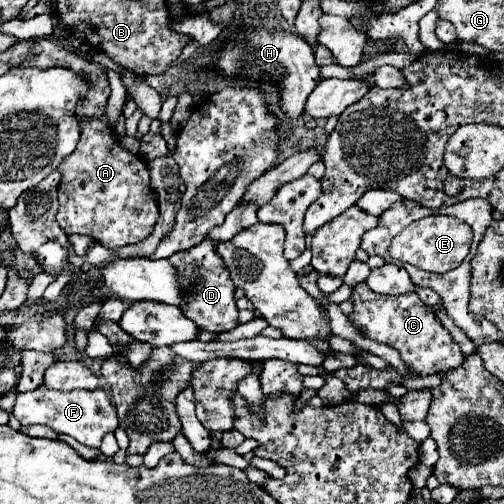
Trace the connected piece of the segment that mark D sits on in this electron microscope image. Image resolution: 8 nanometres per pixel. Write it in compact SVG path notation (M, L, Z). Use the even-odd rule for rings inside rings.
M202 240L200 244L176 252L168 258L168 262L176 270L176 278L180 282L180 292L184 292L184 304L180 304L180 310L186 318L190 318L200 330L210 332L224 332L234 330L238 326L238 308L234 298L234 284L230 280L228 268L224 266L222 258L214 252L212 240Z

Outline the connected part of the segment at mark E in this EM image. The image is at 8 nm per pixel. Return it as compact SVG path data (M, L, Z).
M434 214L428 218L420 218L418 222L412 222L398 236L394 236L392 244L388 248L388 254L394 260L404 260L420 270L448 272L466 258L466 254L470 250L470 242L472 242L472 230L468 228L468 224L464 224L462 220L456 220L456 218Z

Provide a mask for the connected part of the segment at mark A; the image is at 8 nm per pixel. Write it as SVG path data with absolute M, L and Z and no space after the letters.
M102 118L84 120L78 146L70 156L62 160L58 172L62 174L62 180L58 184L60 208L56 220L66 234L86 234L92 240L104 244L106 248L120 248L126 244L136 244L152 232L158 220L158 204L156 204L156 194L150 188L148 164L138 154L132 154L120 146L118 138L114 136L106 120Z

